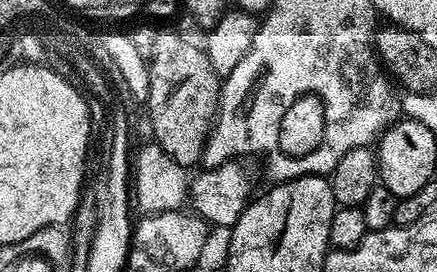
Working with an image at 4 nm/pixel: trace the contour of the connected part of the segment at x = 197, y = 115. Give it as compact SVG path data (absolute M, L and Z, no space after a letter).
M172 30L157 35L148 68L150 88L146 109L152 125L151 137L178 165L191 168L204 157L204 146L220 109L221 75L210 64L203 45L195 46Z

